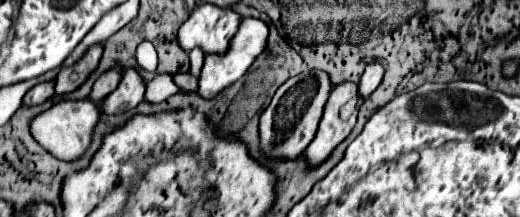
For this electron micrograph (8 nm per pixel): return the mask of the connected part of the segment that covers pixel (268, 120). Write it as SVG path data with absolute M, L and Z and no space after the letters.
M304 71L278 87L272 103L260 115L260 151L266 159L292 161L302 155L302 151L316 135L318 121L322 117L324 103L328 101L330 89L332 85L324 71Z

